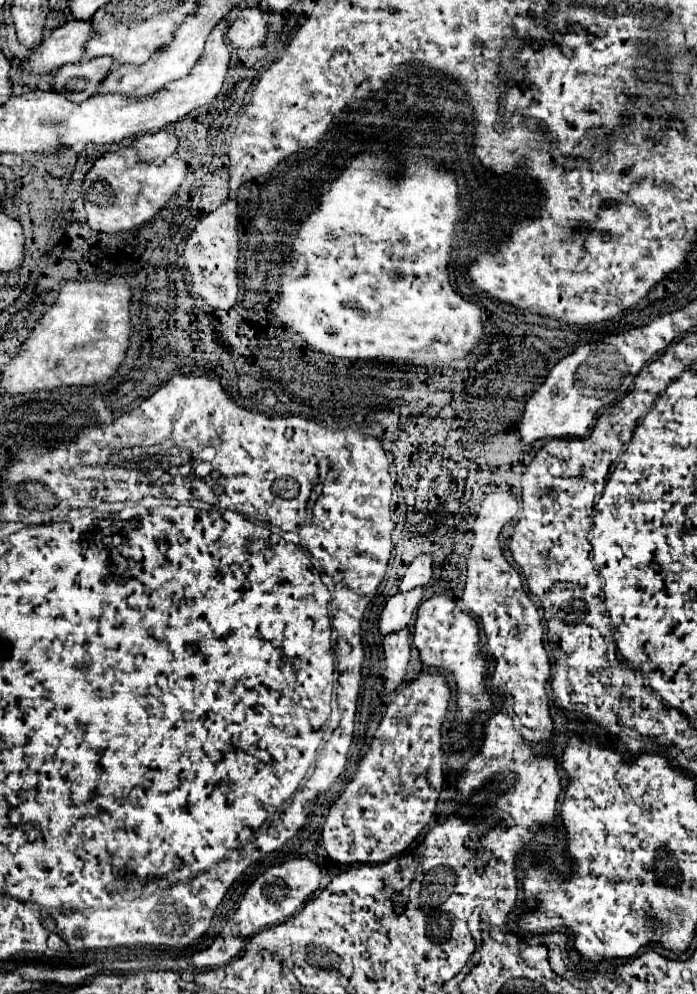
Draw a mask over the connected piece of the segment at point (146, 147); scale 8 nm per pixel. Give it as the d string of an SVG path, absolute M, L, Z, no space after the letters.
M160 130L156 134L144 134L132 142L132 146L138 150L140 158L152 164L162 164L168 156L176 154L178 138L172 132Z

